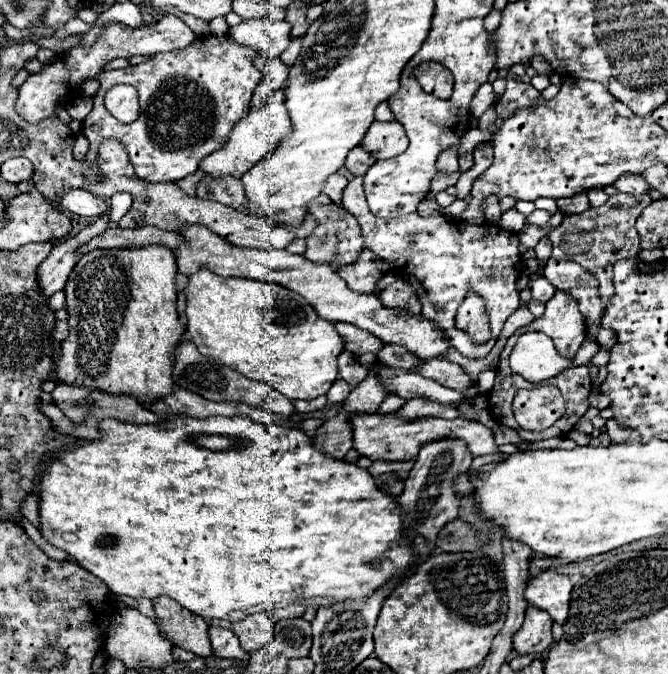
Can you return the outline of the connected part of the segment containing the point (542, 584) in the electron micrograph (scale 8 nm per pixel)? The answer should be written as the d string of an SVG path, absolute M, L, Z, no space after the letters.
M545 570L529 580L525 588L525 598L529 604L549 612L553 622L563 624L569 612L571 590L573 590L573 584L569 576L559 574L555 570Z

